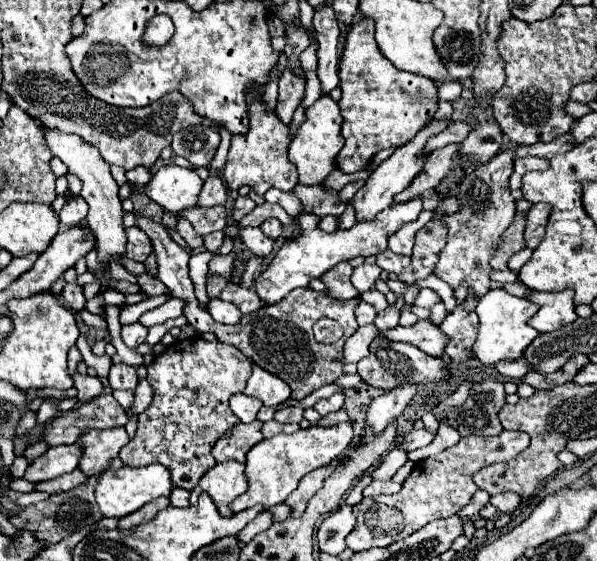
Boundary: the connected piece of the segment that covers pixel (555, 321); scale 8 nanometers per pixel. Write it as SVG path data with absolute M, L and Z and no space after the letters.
M568 289L558 291L558 293L530 291L526 295L526 299L540 307L538 313L530 319L530 325L538 333L550 333L550 331L560 329L562 325L568 325L568 323L576 321L572 291L568 291Z

